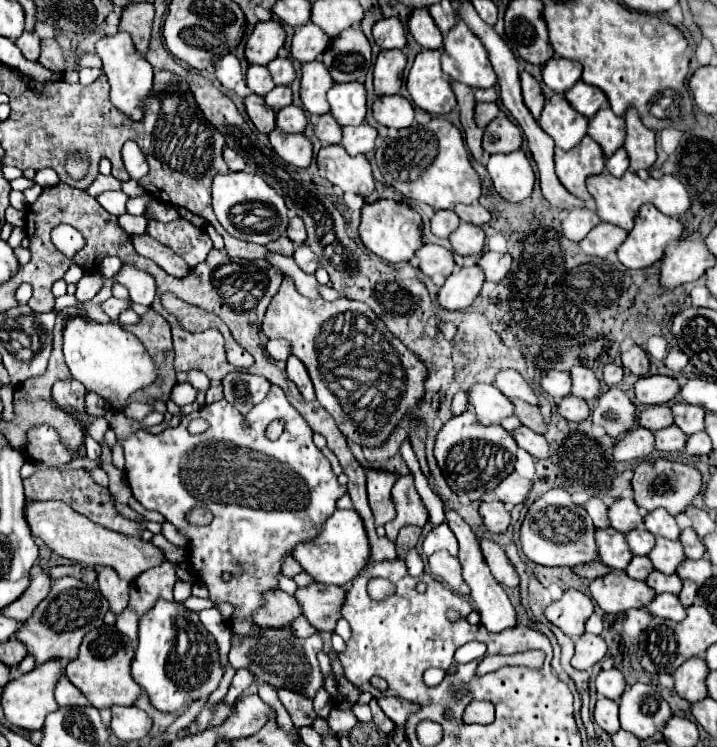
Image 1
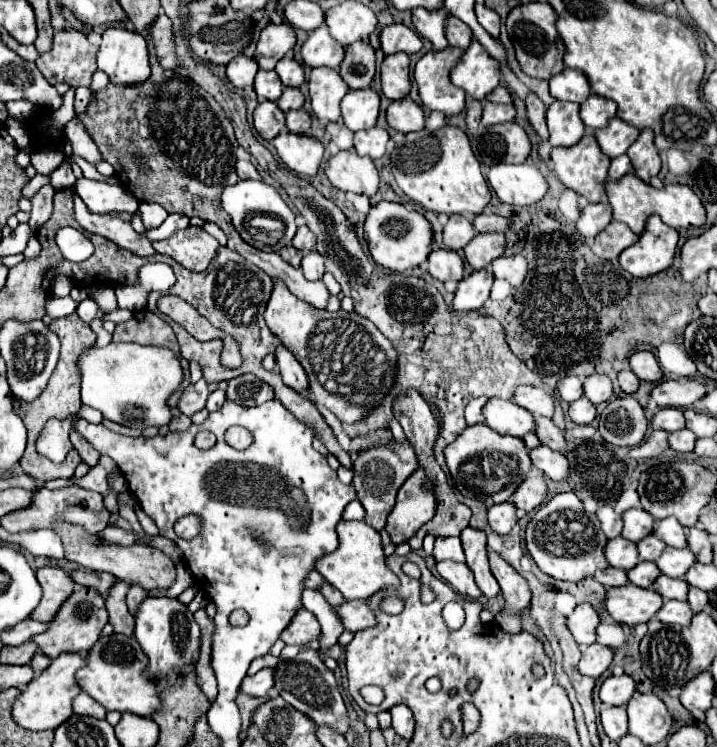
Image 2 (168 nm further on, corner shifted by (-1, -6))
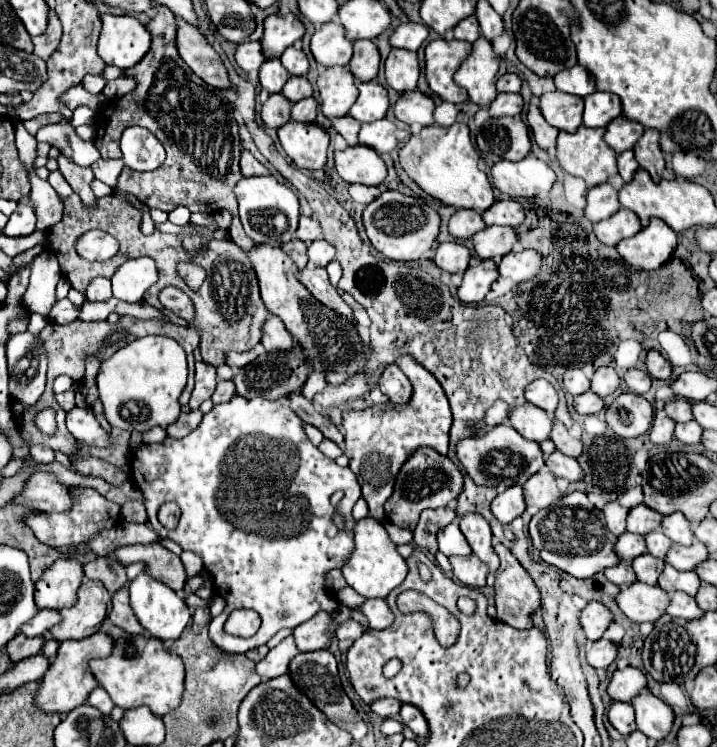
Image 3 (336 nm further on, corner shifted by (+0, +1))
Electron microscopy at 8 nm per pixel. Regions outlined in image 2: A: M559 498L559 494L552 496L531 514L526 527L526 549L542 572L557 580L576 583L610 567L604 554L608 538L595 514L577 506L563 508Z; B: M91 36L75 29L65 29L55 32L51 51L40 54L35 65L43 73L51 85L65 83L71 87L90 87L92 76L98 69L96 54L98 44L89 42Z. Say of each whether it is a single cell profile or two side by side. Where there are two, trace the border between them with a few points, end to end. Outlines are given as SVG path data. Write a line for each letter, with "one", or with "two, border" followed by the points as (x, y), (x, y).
A: one
B: one

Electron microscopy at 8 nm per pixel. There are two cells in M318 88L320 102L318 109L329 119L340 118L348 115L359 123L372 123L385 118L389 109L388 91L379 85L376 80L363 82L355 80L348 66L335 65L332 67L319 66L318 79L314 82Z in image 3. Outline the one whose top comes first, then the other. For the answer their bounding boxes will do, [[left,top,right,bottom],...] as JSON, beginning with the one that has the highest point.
[[314,66,359,120],[347,80,390,124]]

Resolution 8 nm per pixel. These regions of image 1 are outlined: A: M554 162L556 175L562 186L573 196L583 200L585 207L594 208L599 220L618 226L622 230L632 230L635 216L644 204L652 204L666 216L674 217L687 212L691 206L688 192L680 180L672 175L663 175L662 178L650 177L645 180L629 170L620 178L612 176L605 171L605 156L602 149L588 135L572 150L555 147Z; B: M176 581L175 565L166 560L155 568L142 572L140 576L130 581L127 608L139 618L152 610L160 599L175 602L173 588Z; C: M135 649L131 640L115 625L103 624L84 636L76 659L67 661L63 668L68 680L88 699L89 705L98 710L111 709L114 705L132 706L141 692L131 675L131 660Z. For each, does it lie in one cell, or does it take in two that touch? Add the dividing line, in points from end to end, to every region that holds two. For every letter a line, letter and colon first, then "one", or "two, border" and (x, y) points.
A: two, border (604, 171), (589, 175), (584, 180), (594, 207)
B: one
C: one

